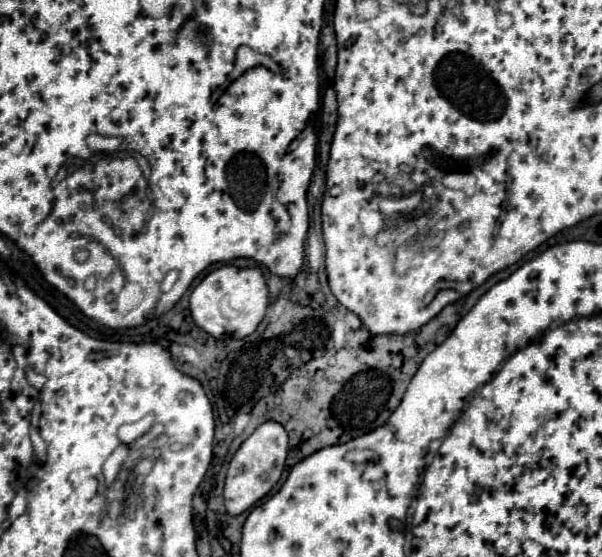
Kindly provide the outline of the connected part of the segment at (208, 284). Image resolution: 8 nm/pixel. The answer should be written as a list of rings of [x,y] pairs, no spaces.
[[[221,266],[213,272],[209,272],[201,284],[191,292],[189,308],[195,324],[209,332],[215,338],[223,338],[223,332],[231,334],[233,338],[245,338],[265,316],[267,304],[269,304],[269,290],[263,278],[263,272],[257,266],[251,268],[237,268],[237,266]]]

